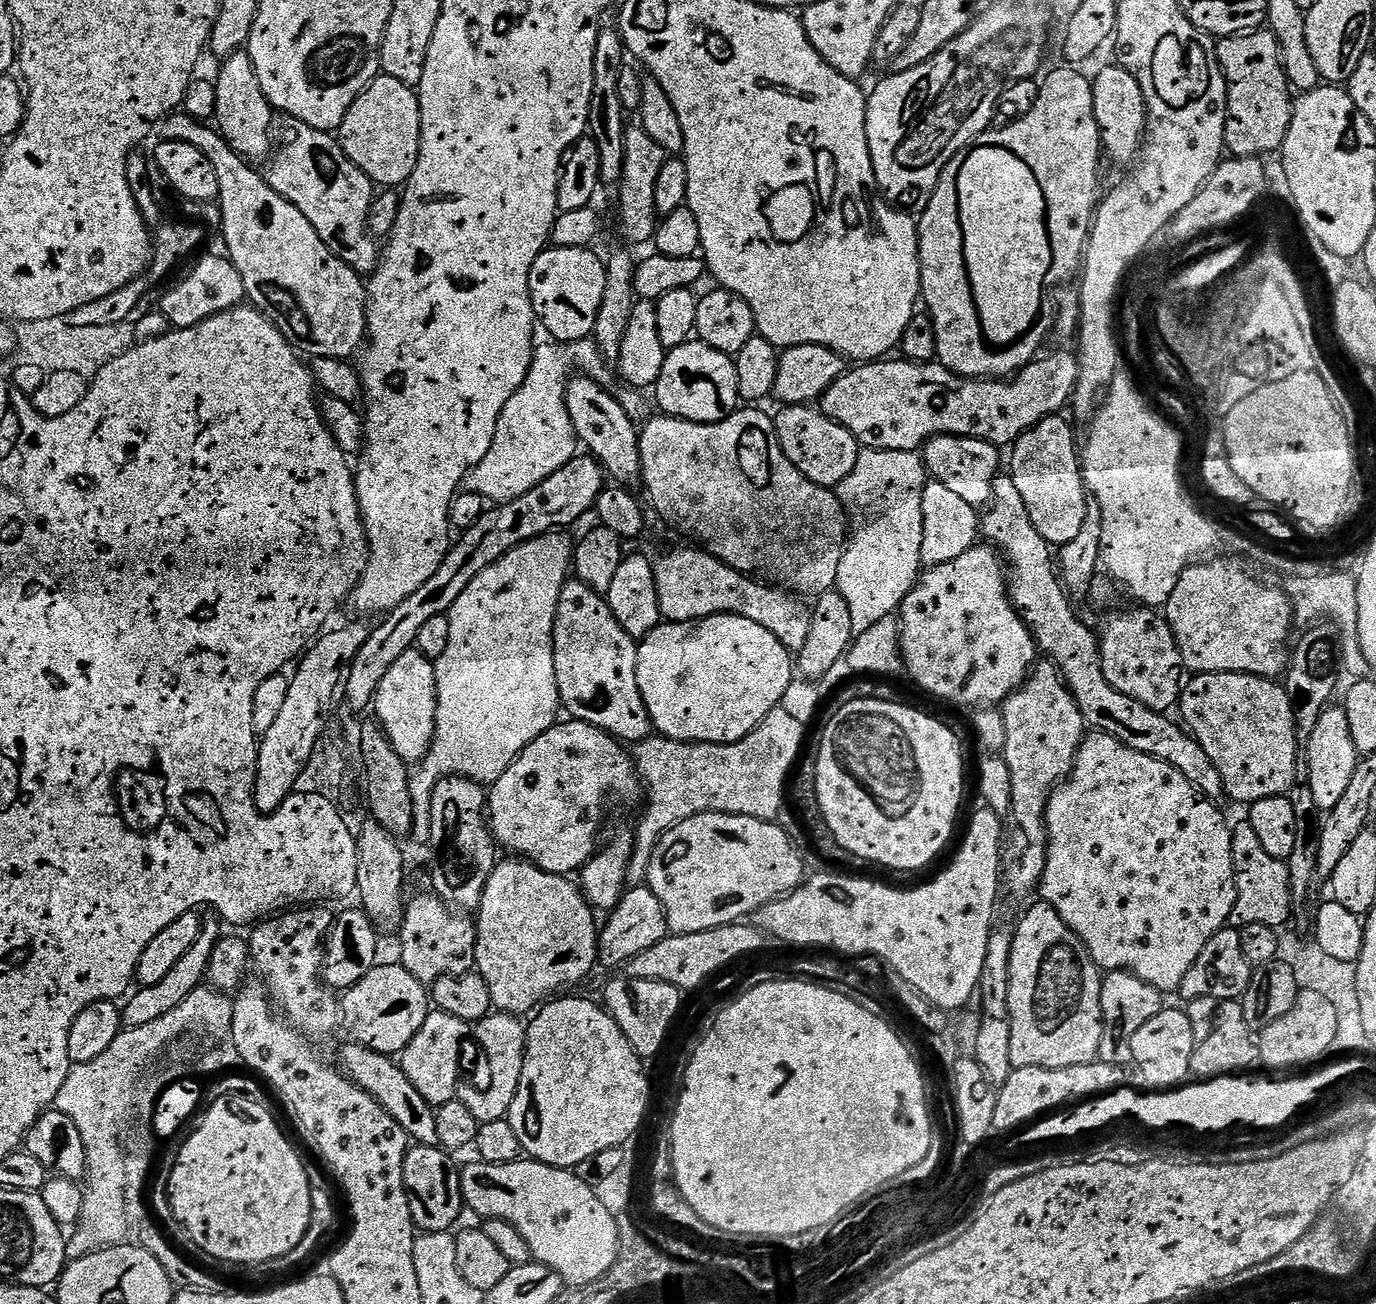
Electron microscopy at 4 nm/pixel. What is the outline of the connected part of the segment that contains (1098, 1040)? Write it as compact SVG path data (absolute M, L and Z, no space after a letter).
M1037 902L1033 908L1028 908L1024 912L1024 917L1017 924L1014 924L1012 933L1012 949L1010 950L1010 1062L1013 1069L1029 1068L1038 1066L1039 1068L1065 1068L1066 1066L1082 1066L1094 1062L1100 1055L1102 1046L1102 1034L1104 1033L1104 1023L1102 1022L1102 969L1096 965L1092 955L1086 950L1086 946L1062 922L1058 910L1054 910L1043 902Z

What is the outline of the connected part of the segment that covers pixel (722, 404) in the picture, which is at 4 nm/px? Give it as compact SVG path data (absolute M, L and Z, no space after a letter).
M698 338L667 349L662 374L658 374L658 382L654 386L655 392L656 404L660 407L657 409L663 415L699 424L722 422L726 417L733 416L742 404L735 359L703 344Z

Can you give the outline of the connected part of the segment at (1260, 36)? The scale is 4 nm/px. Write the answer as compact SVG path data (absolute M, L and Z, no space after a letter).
M1253 30L1238 36L1225 36L1216 45L1216 57L1228 83L1228 117L1224 131L1224 147L1233 157L1267 157L1267 152L1279 153L1290 130L1293 97L1288 97L1290 85L1280 61L1276 35L1267 30Z

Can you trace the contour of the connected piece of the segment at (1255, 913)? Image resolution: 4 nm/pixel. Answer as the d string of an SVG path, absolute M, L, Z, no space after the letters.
M1241 822L1232 828L1232 861L1236 875L1236 901L1228 924L1238 929L1246 926L1283 929L1285 927L1283 924L1292 916L1294 906L1287 863L1274 858L1262 847L1254 826L1247 822Z

